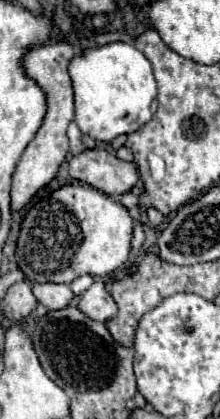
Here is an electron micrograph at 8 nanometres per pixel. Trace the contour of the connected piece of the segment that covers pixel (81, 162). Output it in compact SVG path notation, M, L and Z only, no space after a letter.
M84 149L70 159L70 177L118 197L138 183L138 167L106 149Z

